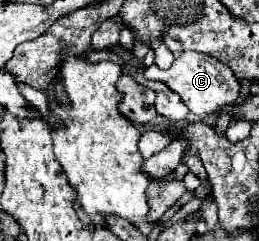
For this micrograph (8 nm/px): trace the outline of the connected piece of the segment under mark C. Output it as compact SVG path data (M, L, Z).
M183 51L169 69L159 69L157 65L145 67L143 75L153 81L163 81L167 87L171 87L183 103L189 107L191 113L205 117L205 115L215 115L221 105L231 105L237 101L241 85L235 79L233 71L225 67L219 59L213 59L211 55L197 55L197 51Z

